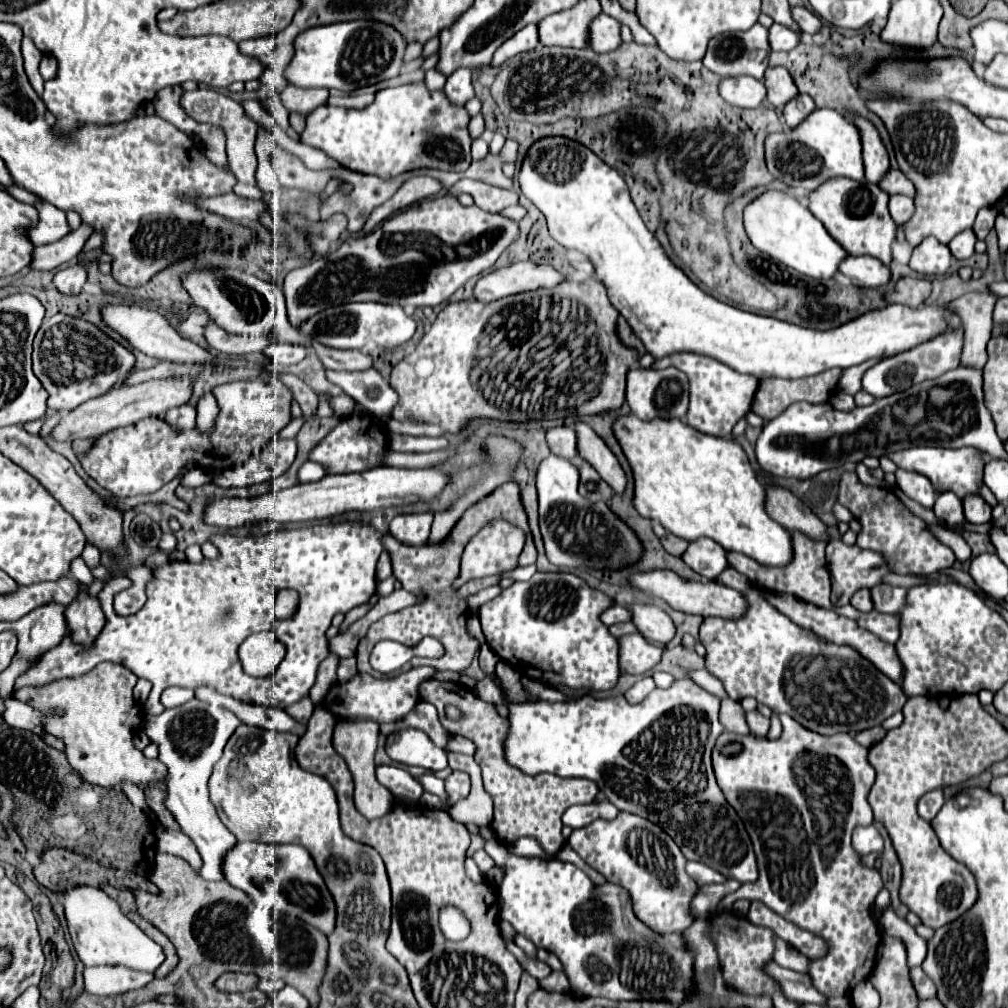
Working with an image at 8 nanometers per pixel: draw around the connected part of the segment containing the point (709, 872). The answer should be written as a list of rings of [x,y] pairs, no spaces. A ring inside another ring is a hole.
[[[689,861],[687,863],[687,875],[697,883],[697,885],[707,885],[707,883],[725,883],[725,877],[721,873],[717,873],[715,869],[703,865],[703,863],[695,863]]]

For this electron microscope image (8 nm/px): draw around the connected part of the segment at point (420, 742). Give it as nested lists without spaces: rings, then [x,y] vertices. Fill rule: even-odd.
[[[399,729],[387,737],[387,755],[403,765],[417,765],[429,771],[447,767],[447,753],[431,743],[419,729]]]

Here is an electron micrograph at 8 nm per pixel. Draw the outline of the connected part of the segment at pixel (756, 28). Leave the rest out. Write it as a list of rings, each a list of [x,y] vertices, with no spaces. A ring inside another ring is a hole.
[[[755,23],[749,31],[735,31],[735,33],[721,33],[709,41],[707,53],[703,57],[703,65],[721,75],[721,77],[737,77],[749,75],[755,79],[763,79],[767,61],[769,61],[769,43],[767,43],[767,29],[761,23]]]

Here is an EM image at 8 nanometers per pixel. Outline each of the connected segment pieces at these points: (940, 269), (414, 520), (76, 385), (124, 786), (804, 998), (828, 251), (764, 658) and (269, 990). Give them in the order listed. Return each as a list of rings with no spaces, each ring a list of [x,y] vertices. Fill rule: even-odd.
[[[929,237],[929,239],[923,239],[913,249],[909,267],[923,275],[941,275],[949,269],[951,259],[953,259],[953,255],[951,255],[949,247],[943,243],[937,243],[937,239]]]
[[[413,513],[397,515],[389,523],[389,533],[405,545],[423,545],[429,539],[429,529],[433,523],[433,513]]]
[[[53,315],[43,321],[33,341],[33,373],[49,391],[47,405],[59,411],[73,411],[81,403],[101,397],[119,387],[133,371],[135,355],[105,335],[93,323],[69,315]]]
[[[121,783],[121,790],[129,797],[133,805],[140,808],[147,807],[143,791],[133,783]]]
[[[775,961],[763,967],[767,971],[767,975],[779,983],[781,993],[787,999],[793,999],[795,1003],[817,1003],[817,1005],[825,1005],[825,997],[811,985],[809,977],[791,969],[783,969],[779,967]]]
[[[765,191],[753,199],[743,211],[743,225],[753,247],[813,279],[831,279],[837,273],[841,259],[847,257],[845,249],[831,239],[815,215],[797,199],[787,197],[781,191]]]
[[[757,589],[745,591],[749,611],[739,621],[705,619],[699,639],[707,649],[705,669],[717,677],[729,699],[741,701],[753,697],[765,703],[777,715],[791,715],[805,729],[835,735],[855,735],[859,731],[881,725],[905,705],[905,693],[897,683],[873,667],[849,645],[835,645],[819,635],[795,625],[769,607]],[[809,657],[805,665],[793,665],[791,659]]]
[[[279,977],[277,979],[259,979],[258,989],[271,997],[272,994],[276,994],[278,990],[286,985],[287,983],[283,979],[279,979]]]

